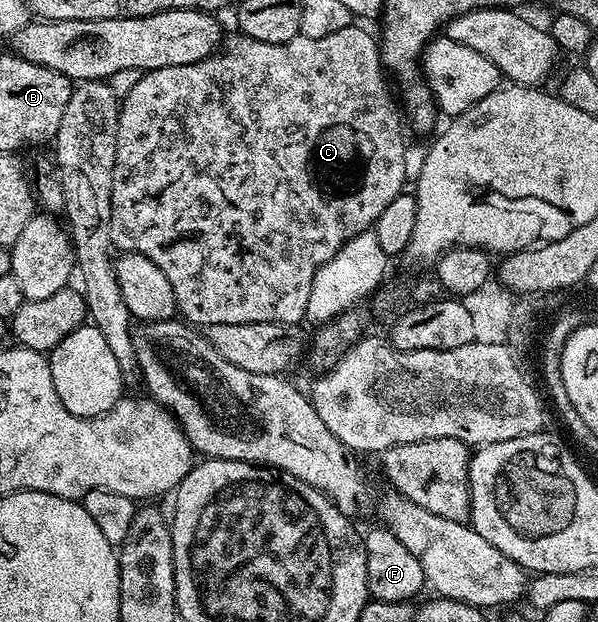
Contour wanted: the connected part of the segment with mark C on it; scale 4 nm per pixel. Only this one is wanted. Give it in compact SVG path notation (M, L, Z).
M351 24L347 28L339 28L339 32L331 32L331 36L319 36L318 38L308 38L306 34L299 33L283 44L267 44L237 32L234 33L235 36L230 42L228 39L224 43L220 52L211 55L210 58L204 58L195 64L179 64L178 66L144 71L138 77L135 88L131 88L131 92L127 92L127 96L120 99L117 112L117 151L115 152L113 191L111 192L111 240L118 251L147 256L147 260L151 260L161 269L163 276L167 276L167 280L175 292L177 309L180 317L186 323L197 328L204 328L211 324L300 323L307 312L307 299L311 296L311 284L315 280L315 272L319 272L319 268L323 268L323 264L327 264L327 260L331 260L331 256L335 256L335 252L339 252L339 248L343 248L343 244L347 244L355 236L362 234L364 230L372 230L379 220L379 212L383 212L383 208L387 208L387 204L391 204L391 200L395 200L395 196L399 196L406 189L405 152L407 141L405 142L405 134L401 131L403 114L399 109L398 99L389 91L389 86L385 83L387 71L381 61L381 48L378 39L374 35L372 38L363 27L357 25L361 24Z

